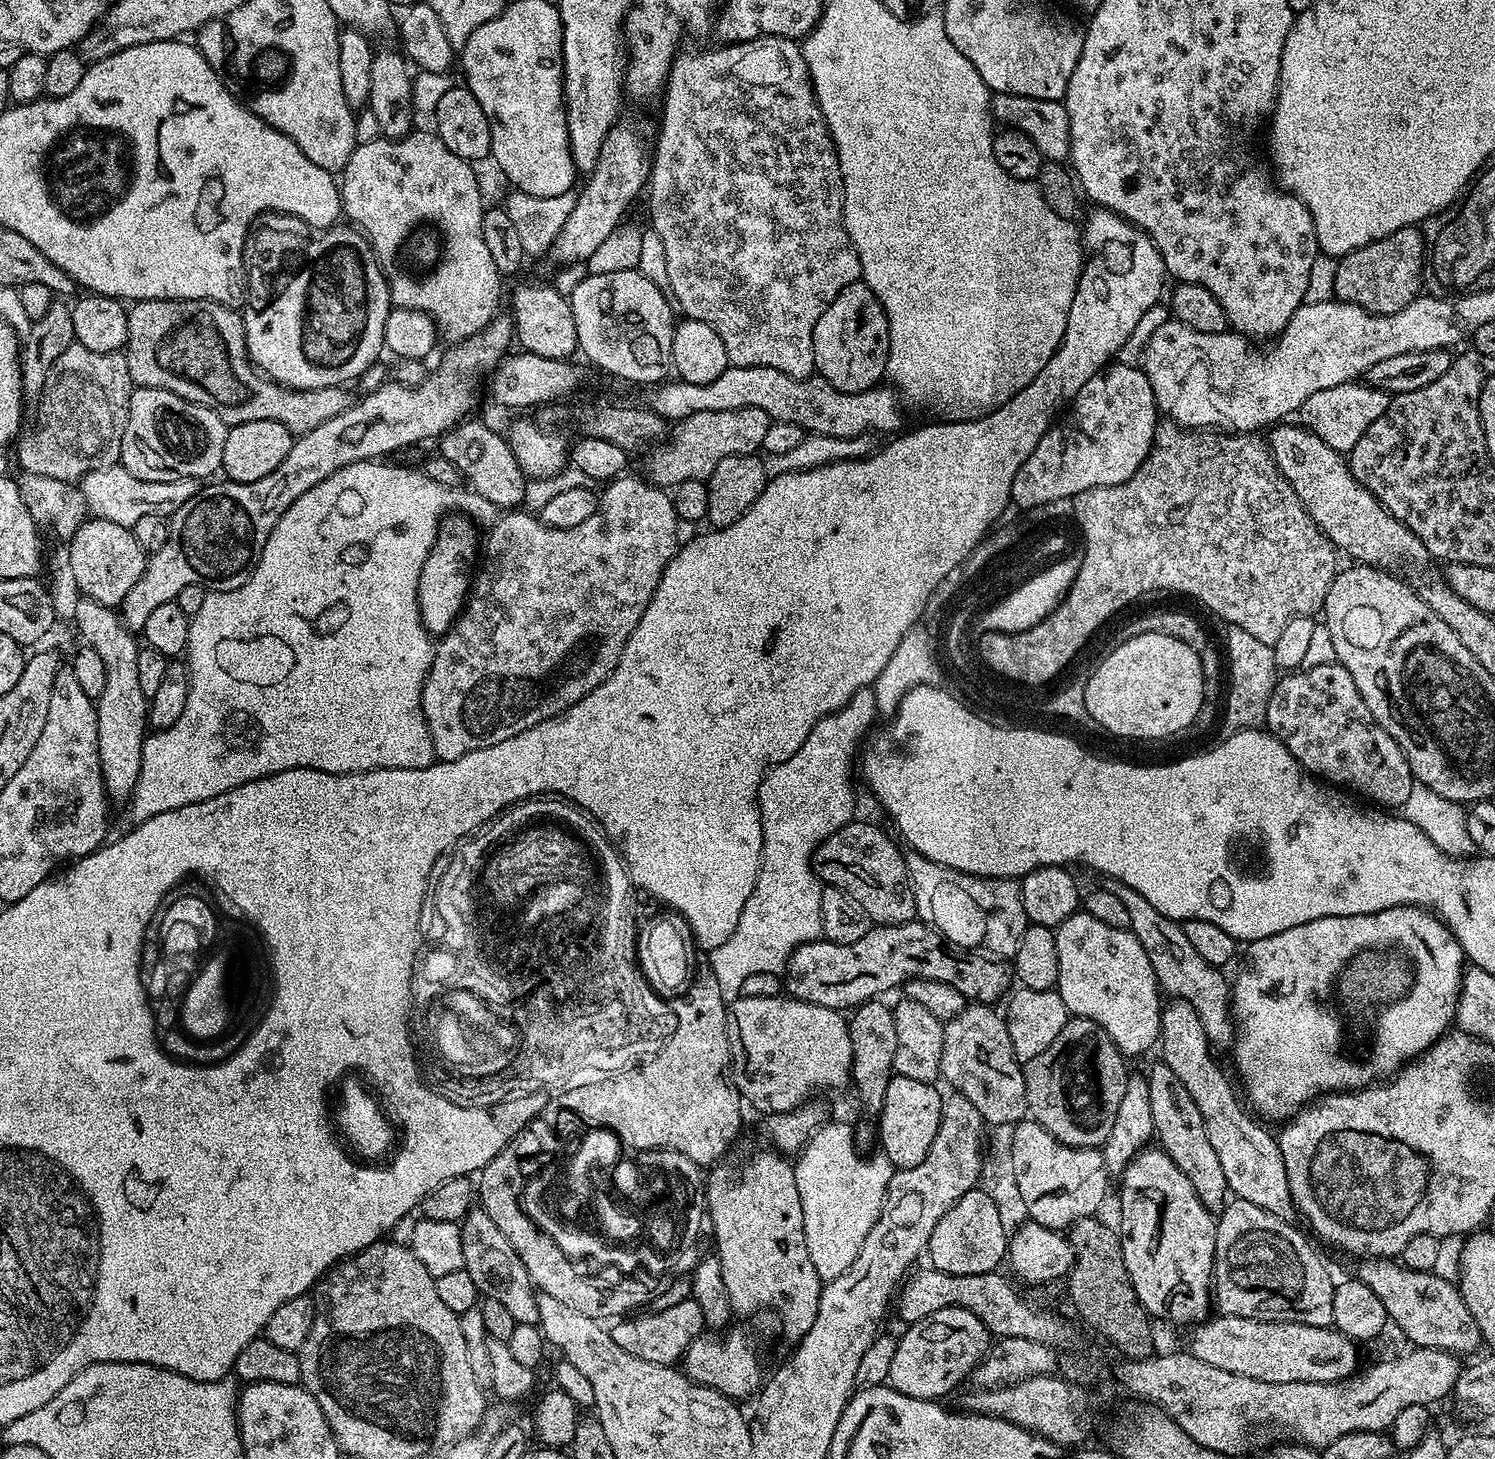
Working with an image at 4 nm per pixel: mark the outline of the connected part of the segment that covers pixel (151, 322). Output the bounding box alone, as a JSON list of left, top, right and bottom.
[126,300,350,434]

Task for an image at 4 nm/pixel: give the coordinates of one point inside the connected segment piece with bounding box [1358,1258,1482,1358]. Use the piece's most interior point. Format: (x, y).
(1429, 1310)

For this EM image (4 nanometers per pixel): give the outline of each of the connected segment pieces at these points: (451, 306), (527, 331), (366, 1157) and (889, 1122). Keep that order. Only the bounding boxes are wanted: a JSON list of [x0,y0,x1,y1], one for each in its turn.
[[338,130,502,342],[510,284,578,360],[324,1070,396,1172],[878,1075,944,1169]]

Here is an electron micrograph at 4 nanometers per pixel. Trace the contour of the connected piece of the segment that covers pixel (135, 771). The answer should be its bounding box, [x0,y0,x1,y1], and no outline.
[72,598,149,801]

